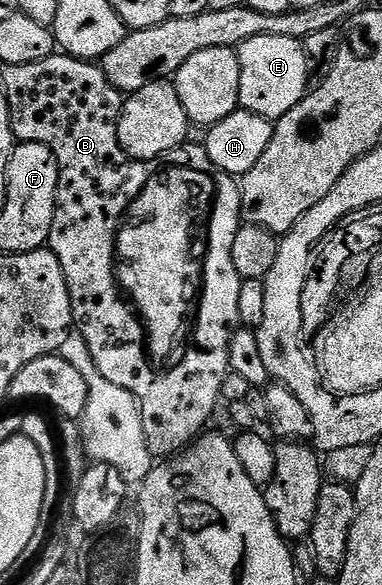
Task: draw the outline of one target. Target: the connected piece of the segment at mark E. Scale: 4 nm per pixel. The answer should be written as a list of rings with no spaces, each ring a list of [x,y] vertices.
[[[253,36],[237,47],[241,64],[241,92],[239,105],[242,109],[253,112],[262,118],[277,120],[289,112],[289,108],[297,108],[301,99],[309,93],[309,71],[307,53],[303,50],[300,39],[289,36]]]

